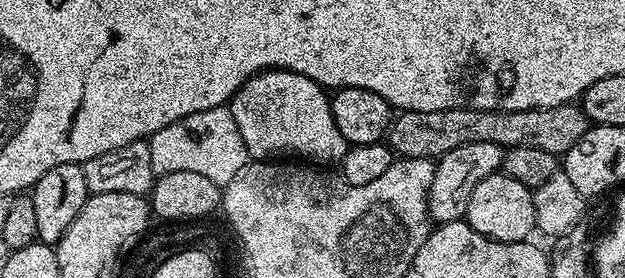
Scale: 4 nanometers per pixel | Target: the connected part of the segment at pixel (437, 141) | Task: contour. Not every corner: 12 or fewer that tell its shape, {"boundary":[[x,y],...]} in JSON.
{"boundary":[[576,103],[401,112],[387,143],[433,160],[458,146],[560,157],[591,122]]}

